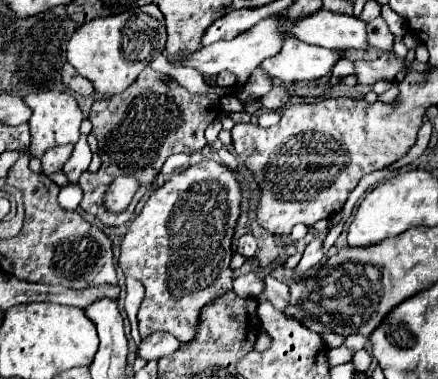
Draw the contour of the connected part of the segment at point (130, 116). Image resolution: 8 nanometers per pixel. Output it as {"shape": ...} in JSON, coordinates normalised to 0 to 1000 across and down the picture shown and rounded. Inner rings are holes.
{"shape":[[[333,174],[297,232],[251,259],[215,269],[205,290],[205,322],[210,322],[210,354],[224,369],[224,406],[233,417],[233,438],[219,459],[210,454],[187,459],[178,480],[183,496],[192,501],[183,549],[192,559],[215,565],[242,596],[274,596],[292,586],[306,559],[306,538],[342,496],[347,475],[361,464],[384,412],[402,401],[438,406],[470,385],[466,343],[484,317],[493,317],[502,296],[498,264],[530,248],[534,232],[511,232],[502,243],[475,237],[470,248],[434,248],[397,206],[374,201]],[[269,464],[306,464],[320,496],[292,554],[260,565],[237,549],[237,507]]]}

